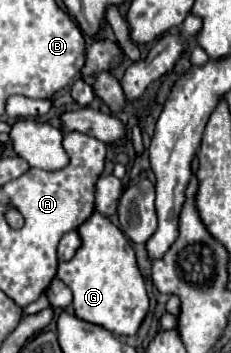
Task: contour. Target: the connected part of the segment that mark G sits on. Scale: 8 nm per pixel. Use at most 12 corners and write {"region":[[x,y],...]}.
{"region":[[99,212],[57,278],[75,316],[137,334],[149,296],[129,240]]}

